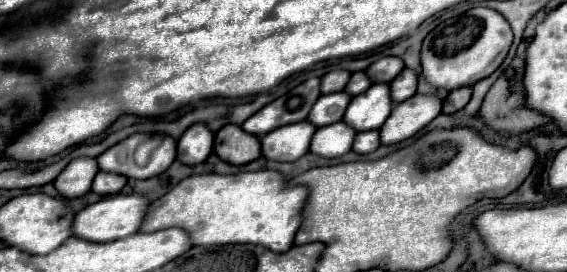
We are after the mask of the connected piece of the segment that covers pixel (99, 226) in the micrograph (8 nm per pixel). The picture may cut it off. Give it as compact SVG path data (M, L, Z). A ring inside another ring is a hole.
M140 195L104 197L98 203L92 203L92 205L84 207L82 211L78 211L78 215L74 215L74 237L84 239L84 241L92 241L92 243L108 243L108 241L128 237L140 229L142 219L148 211L148 205L150 203Z

